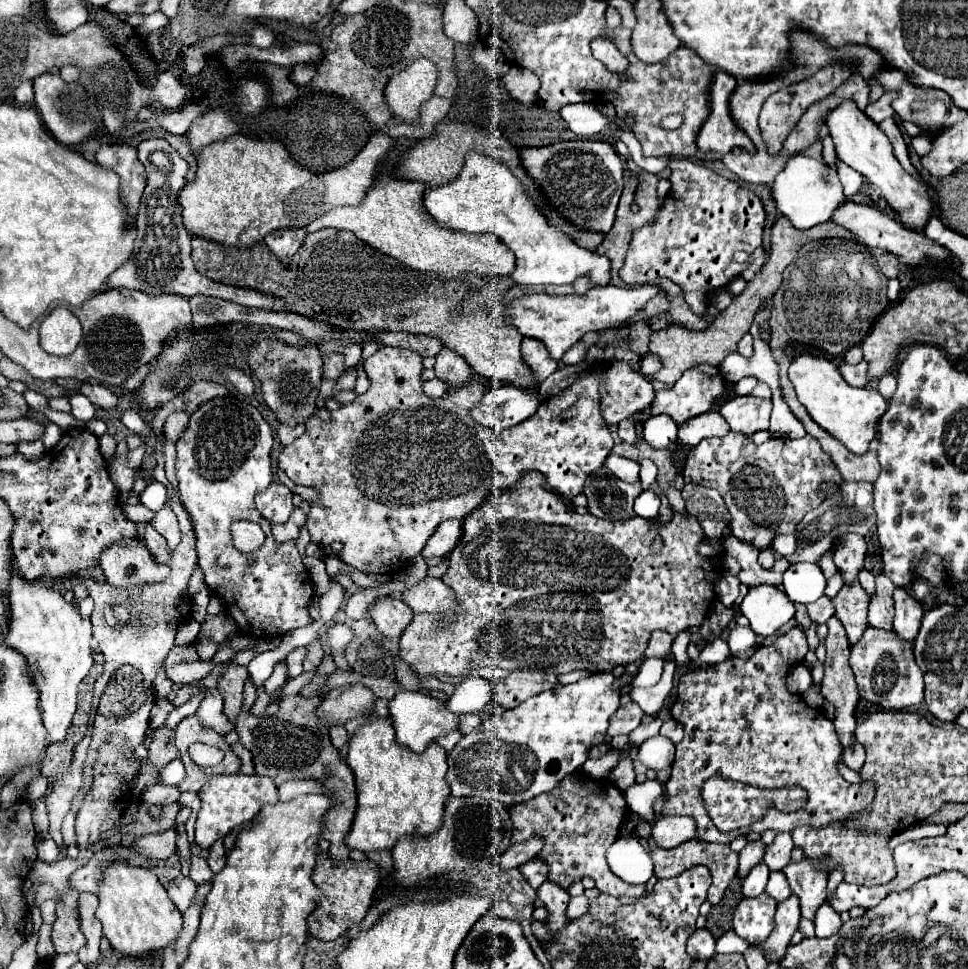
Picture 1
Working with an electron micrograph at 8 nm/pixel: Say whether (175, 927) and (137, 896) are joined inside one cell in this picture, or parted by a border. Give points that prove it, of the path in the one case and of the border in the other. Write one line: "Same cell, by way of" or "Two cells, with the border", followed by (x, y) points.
Same cell, by way of (150, 899)

